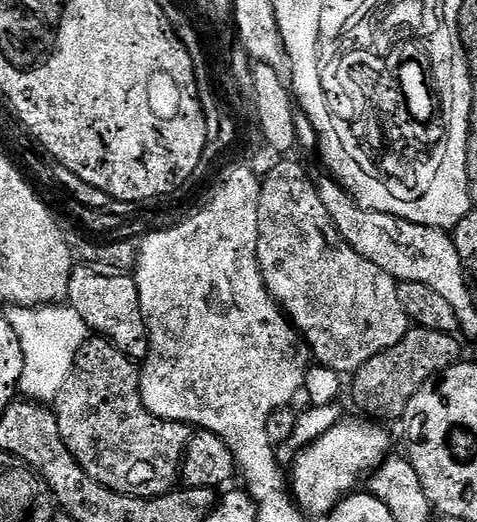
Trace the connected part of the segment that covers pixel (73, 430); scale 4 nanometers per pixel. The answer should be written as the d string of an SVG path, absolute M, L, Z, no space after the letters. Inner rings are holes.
M94 334L84 342L79 353L76 354L73 370L68 374L67 381L60 388L58 396L52 401L52 411L56 422L60 426L60 438L64 438L64 442L68 446L72 458L76 458L76 462L84 470L84 474L88 474L88 478L100 482L100 486L104 486L108 490L119 492L125 496L135 496L136 498L144 498L145 500L151 500L157 496L164 496L168 492L175 491L176 485L180 480L182 460L186 457L186 447L190 445L190 437L192 435L191 425L181 424L179 420L162 420L159 416L147 410L142 401L142 391L140 390L139 365L122 353L111 340Z

